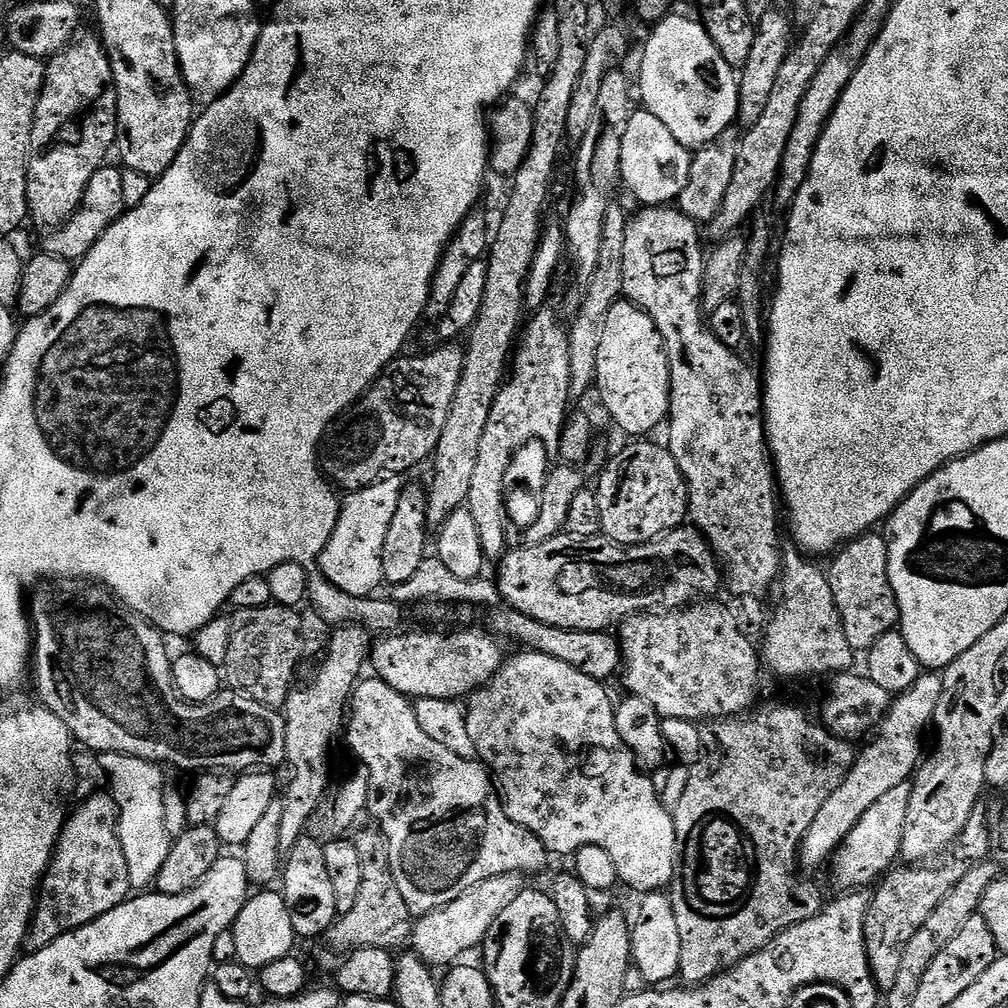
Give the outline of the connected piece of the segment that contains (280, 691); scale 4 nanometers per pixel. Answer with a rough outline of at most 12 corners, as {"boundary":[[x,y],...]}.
{"boundary":[[270,603],[231,613],[222,676],[283,709],[304,656],[304,620]]}

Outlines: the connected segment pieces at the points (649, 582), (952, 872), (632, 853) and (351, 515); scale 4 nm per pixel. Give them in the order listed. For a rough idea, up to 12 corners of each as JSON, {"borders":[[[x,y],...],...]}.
{"borders":[[[691,526],[645,544],[561,534],[509,547],[503,603],[603,632],[722,588]],[[983,810],[935,866],[896,866],[866,910],[866,954],[887,994],[910,938],[962,874],[989,859]],[[517,651],[466,700],[505,814],[638,894],[674,815],[601,681]],[[405,481],[343,497],[318,569],[348,594],[384,584],[382,545]]]}

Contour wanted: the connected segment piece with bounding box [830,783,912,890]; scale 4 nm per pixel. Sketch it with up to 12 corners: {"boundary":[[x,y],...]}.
{"boundary":[[911,783],[862,814],[830,864],[840,890],[875,885],[901,859]]}

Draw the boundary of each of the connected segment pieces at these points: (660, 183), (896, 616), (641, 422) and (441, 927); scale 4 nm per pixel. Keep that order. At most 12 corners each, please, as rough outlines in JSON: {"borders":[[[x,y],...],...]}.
{"borders":[[[633,111],[621,181],[664,206],[689,181],[692,154],[654,114]],[[865,534],[826,571],[853,653],[900,623],[888,541]],[[627,299],[606,318],[595,385],[611,423],[647,437],[672,379],[654,321]],[[486,878],[412,925],[411,951],[455,965],[525,891]]]}

